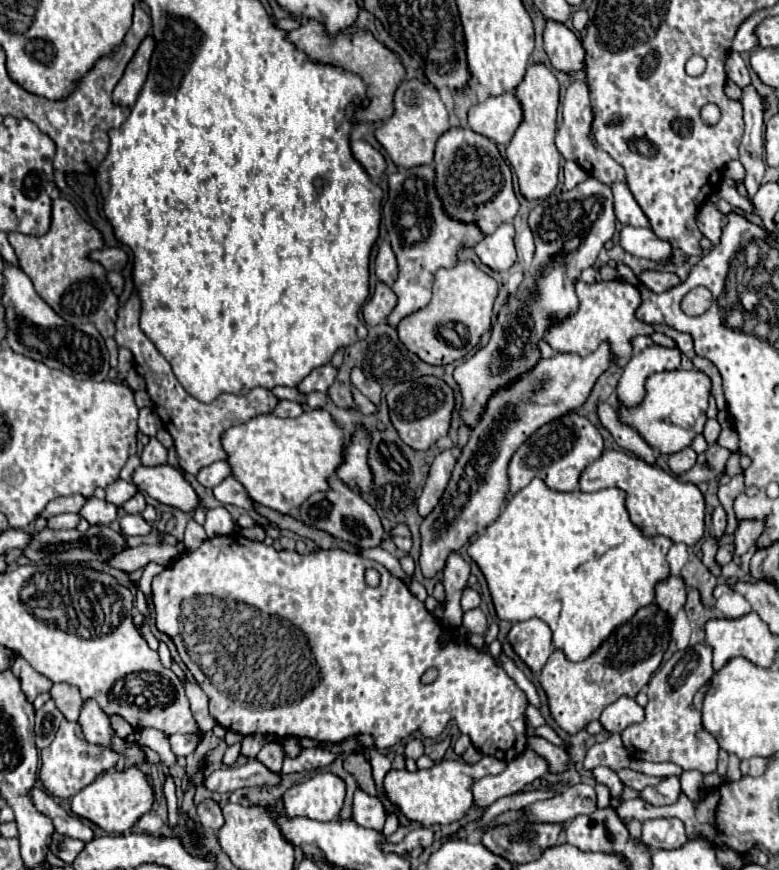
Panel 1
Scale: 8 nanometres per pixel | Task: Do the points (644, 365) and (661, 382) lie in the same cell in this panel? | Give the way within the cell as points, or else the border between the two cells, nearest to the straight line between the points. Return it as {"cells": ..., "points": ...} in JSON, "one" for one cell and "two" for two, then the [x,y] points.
{"cells":"two","points":[[616,405],[625,408],[625,410],[632,410],[634,407],[640,406],[646,394],[645,384],[648,377],[656,373],[673,371],[680,368]]}

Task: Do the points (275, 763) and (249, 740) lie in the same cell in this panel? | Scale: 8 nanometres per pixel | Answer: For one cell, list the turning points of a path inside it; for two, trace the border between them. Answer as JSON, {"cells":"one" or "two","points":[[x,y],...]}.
{"cells":"two","points":[[256,758],[258,756],[258,753],[260,752],[260,749],[262,749],[262,747],[264,747],[266,743],[269,743],[271,739]]}

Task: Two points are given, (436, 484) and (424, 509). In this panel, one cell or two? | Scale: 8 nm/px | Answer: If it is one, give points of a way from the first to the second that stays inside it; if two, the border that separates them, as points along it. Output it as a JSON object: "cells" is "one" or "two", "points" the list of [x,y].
{"cells":"one","points":[[425,497]]}

